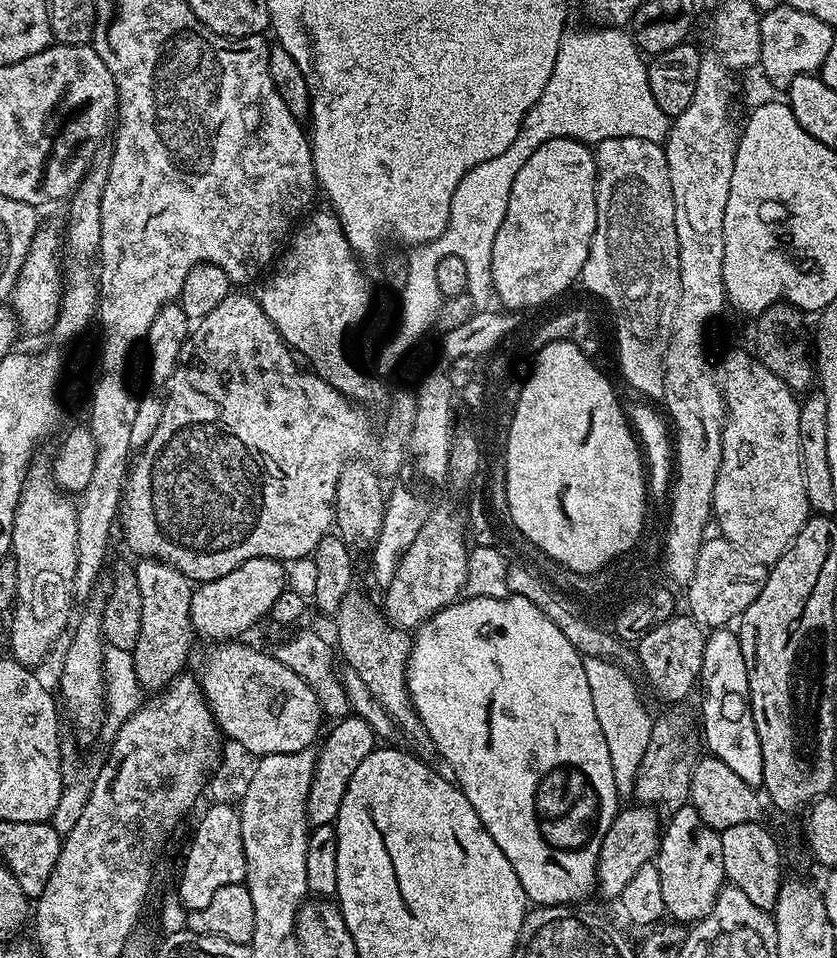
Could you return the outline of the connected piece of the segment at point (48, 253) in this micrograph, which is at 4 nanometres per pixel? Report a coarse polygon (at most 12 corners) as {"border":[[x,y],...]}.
{"border":[[37,231],[10,307],[47,333],[64,297],[62,236]]}

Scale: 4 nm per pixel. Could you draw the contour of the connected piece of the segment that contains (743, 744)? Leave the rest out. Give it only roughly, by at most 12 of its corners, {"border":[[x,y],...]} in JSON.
{"border":[[731,627],[707,633],[698,684],[707,751],[764,783],[746,658]]}

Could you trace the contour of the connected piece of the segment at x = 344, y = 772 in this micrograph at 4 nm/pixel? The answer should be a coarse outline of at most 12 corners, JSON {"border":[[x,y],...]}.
{"border":[[362,717],[337,719],[318,750],[308,823],[331,824],[378,739]]}

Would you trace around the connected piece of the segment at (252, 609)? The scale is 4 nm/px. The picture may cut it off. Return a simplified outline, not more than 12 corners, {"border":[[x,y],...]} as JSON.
{"border":[[250,558],[203,581],[190,602],[193,633],[243,637],[284,592],[279,560]]}

